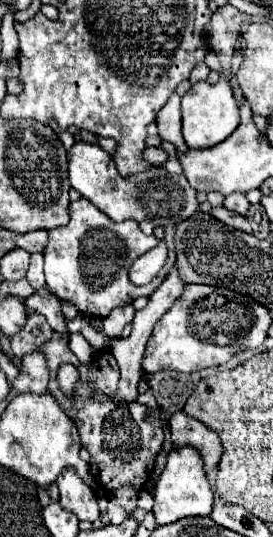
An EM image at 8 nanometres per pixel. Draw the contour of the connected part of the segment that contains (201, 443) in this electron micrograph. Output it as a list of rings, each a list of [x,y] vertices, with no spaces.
[[[176,412],[170,416],[170,430],[172,430],[172,442],[174,446],[194,446],[202,458],[204,458],[204,468],[210,472],[222,456],[222,444],[218,432],[212,428],[204,426],[192,416],[186,416],[186,412]]]

